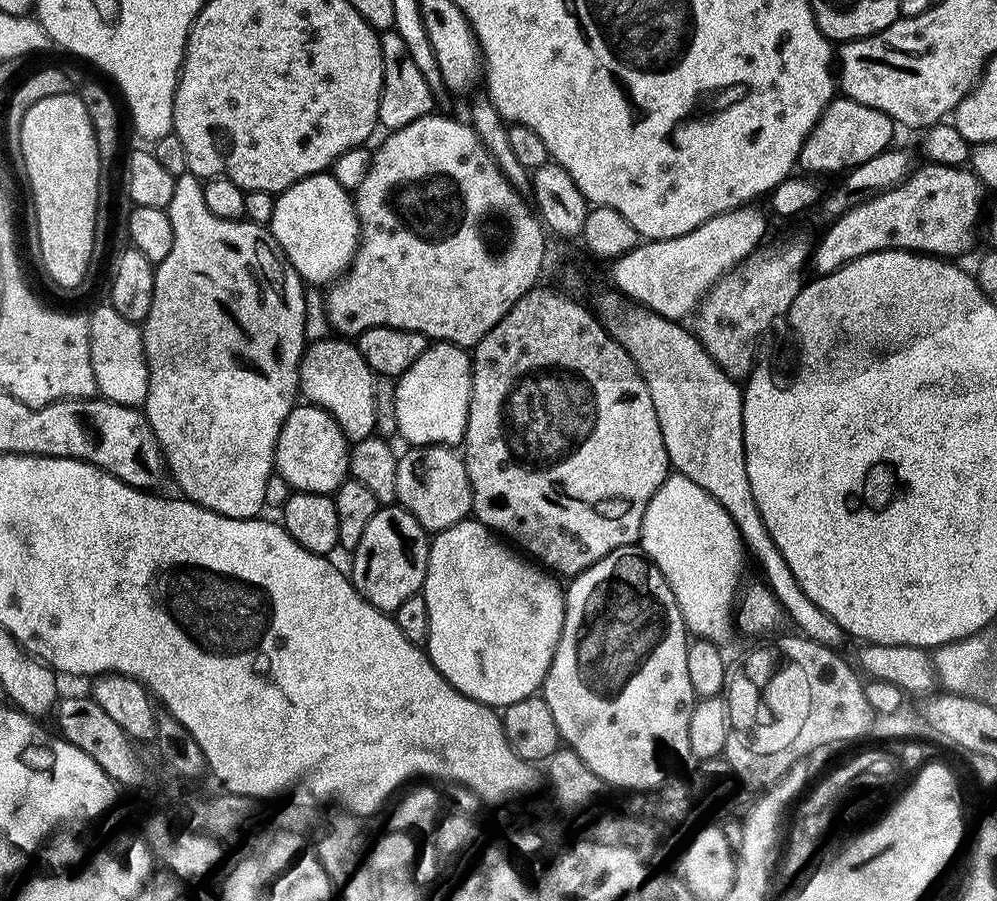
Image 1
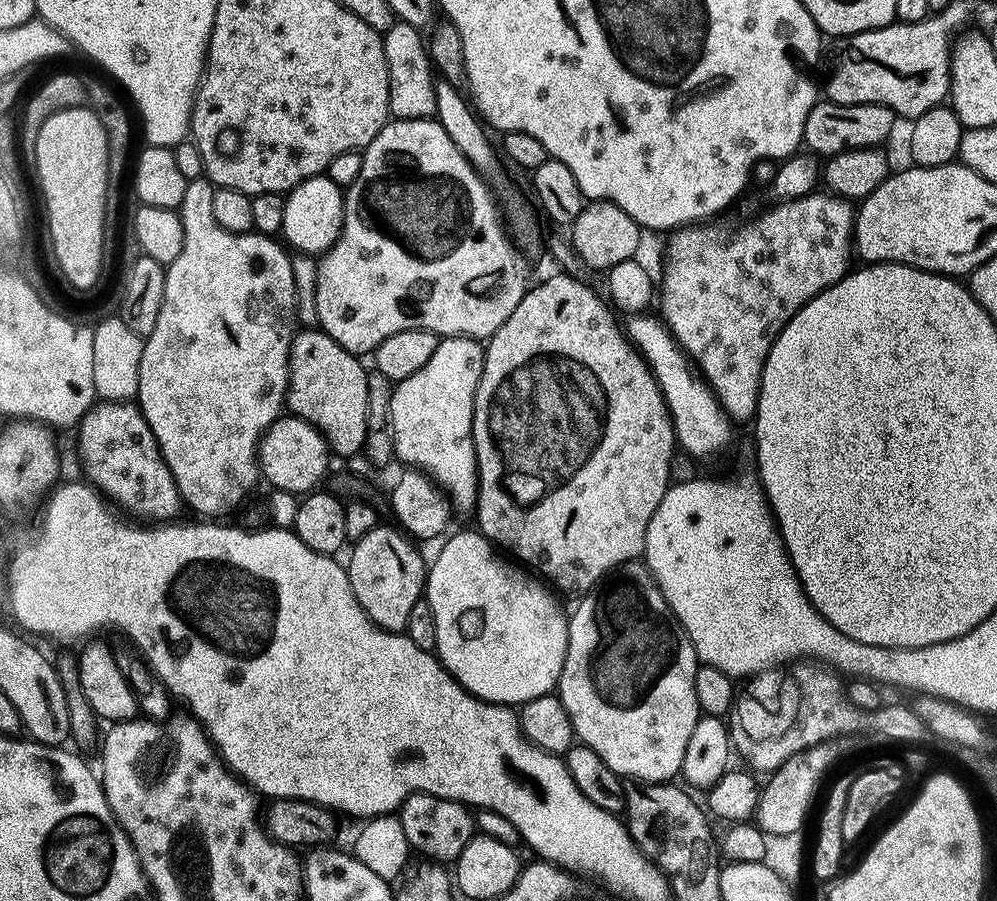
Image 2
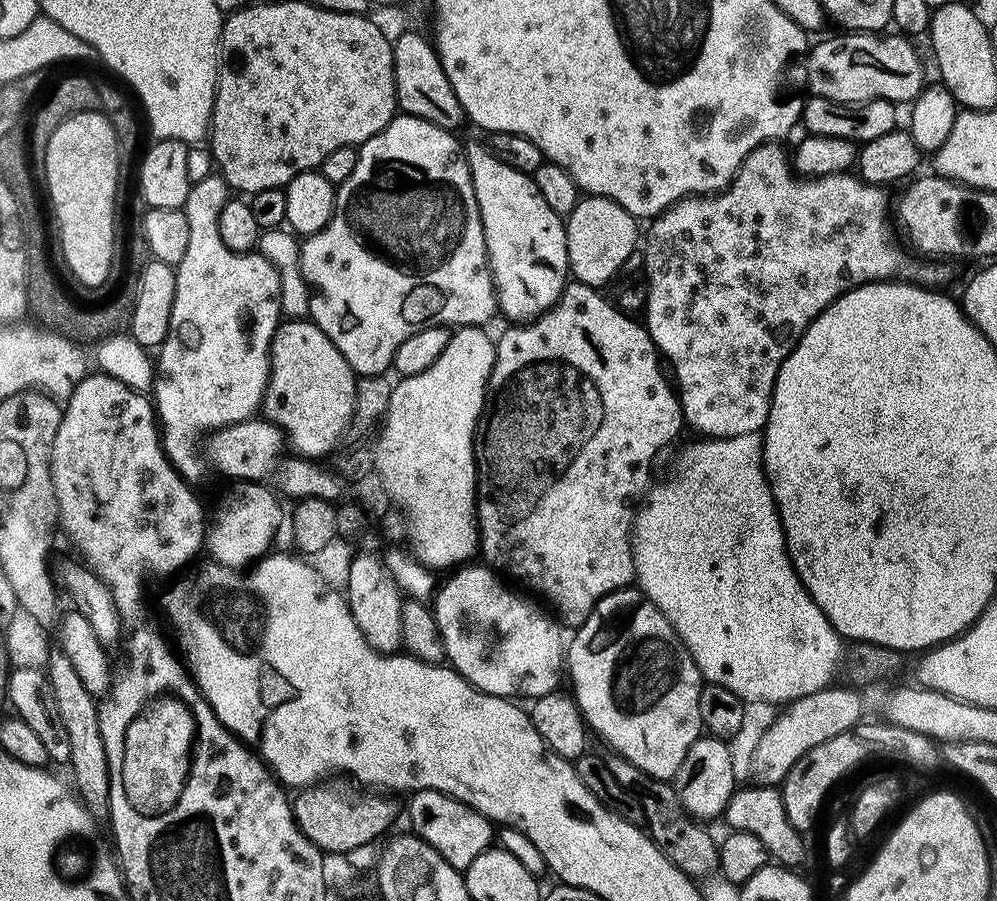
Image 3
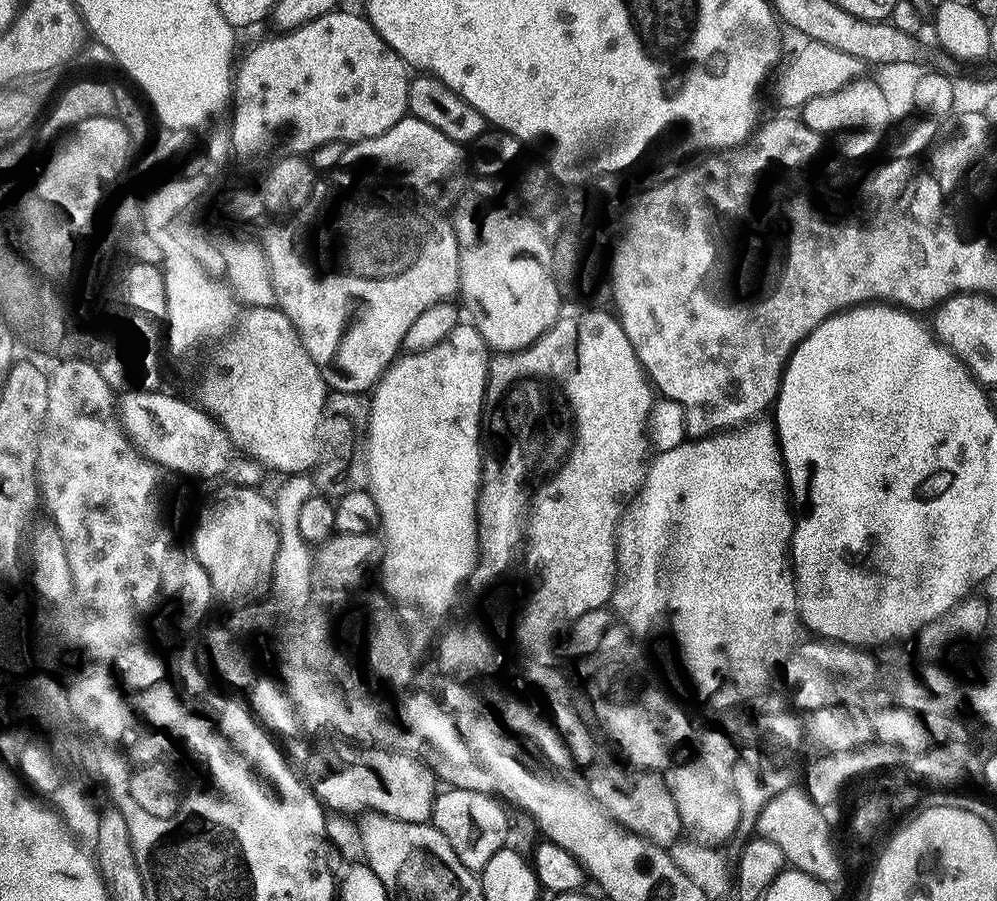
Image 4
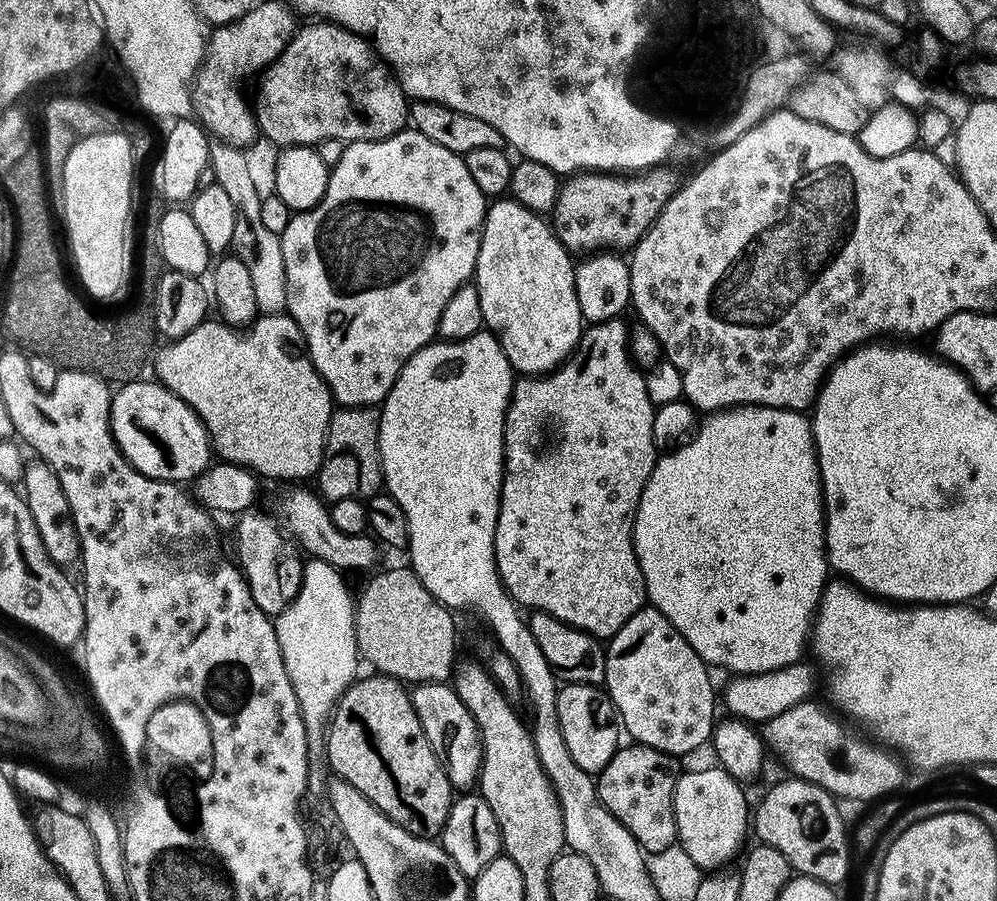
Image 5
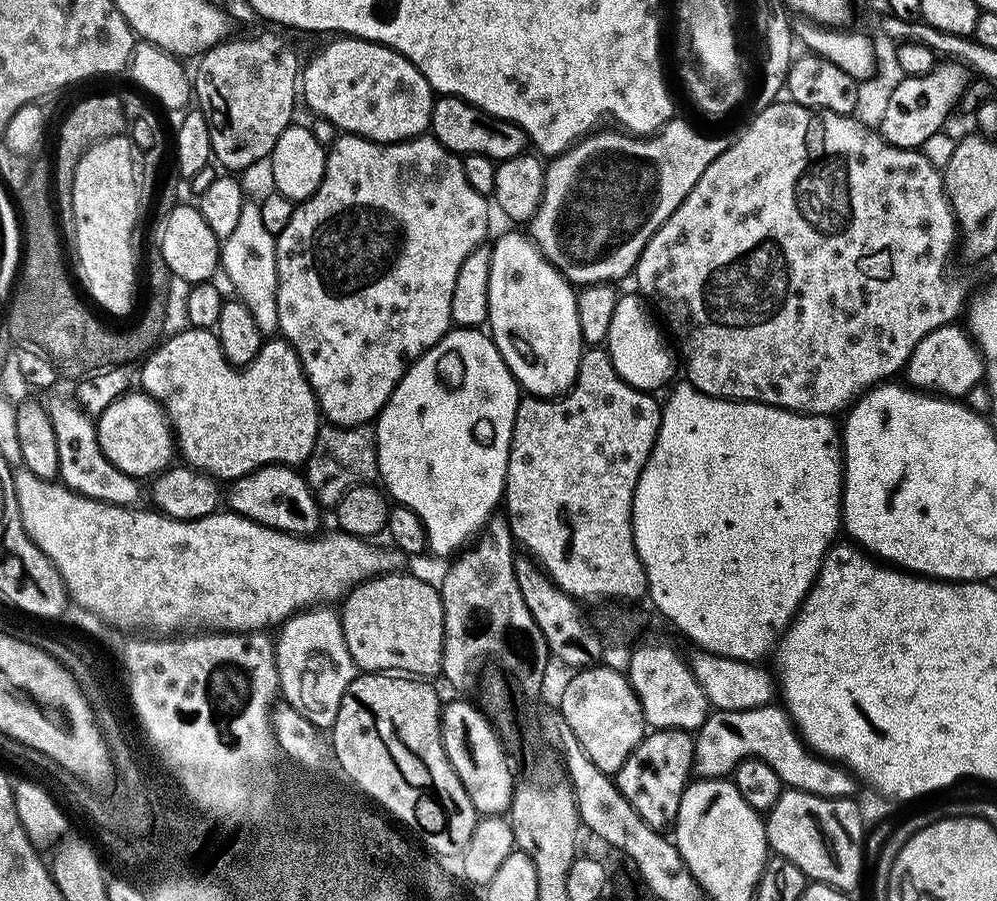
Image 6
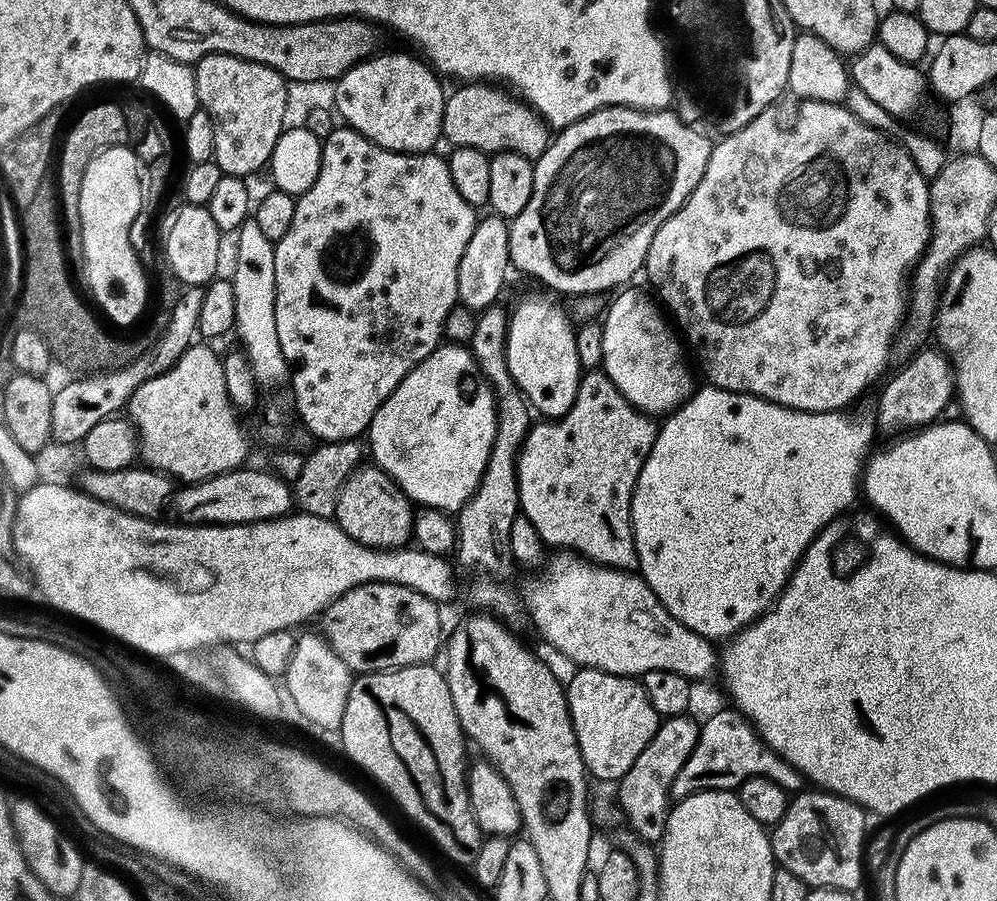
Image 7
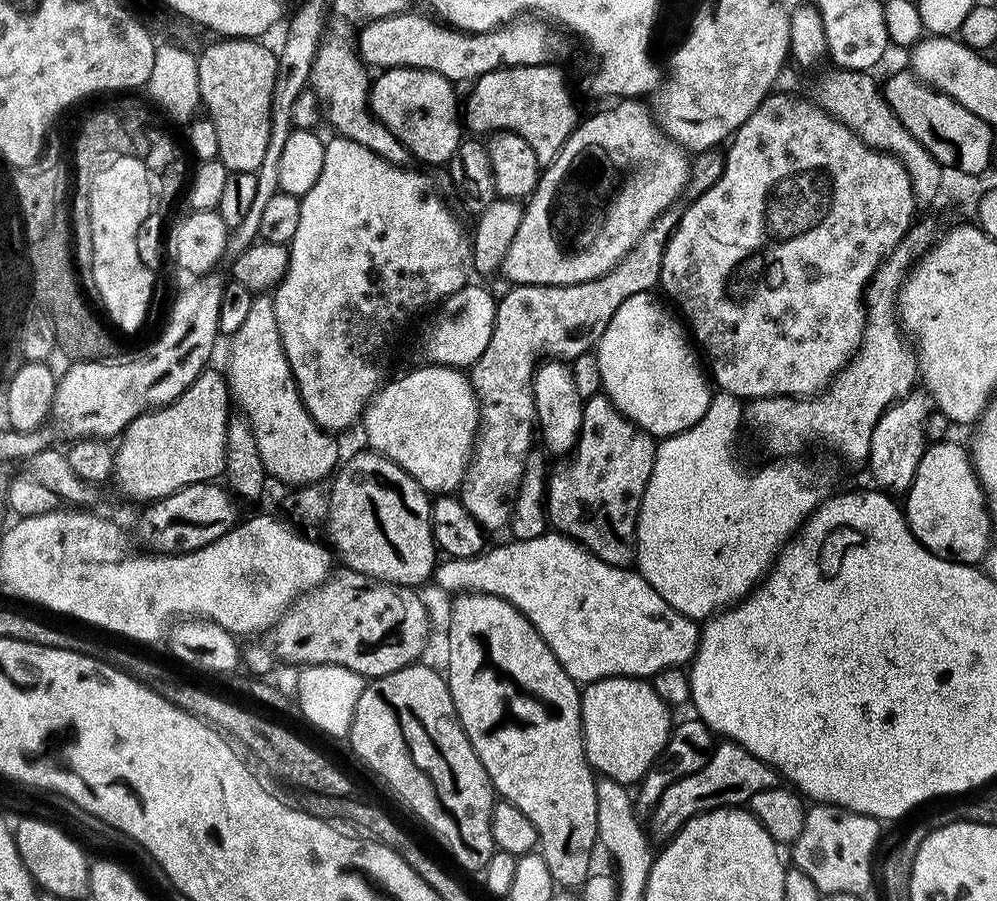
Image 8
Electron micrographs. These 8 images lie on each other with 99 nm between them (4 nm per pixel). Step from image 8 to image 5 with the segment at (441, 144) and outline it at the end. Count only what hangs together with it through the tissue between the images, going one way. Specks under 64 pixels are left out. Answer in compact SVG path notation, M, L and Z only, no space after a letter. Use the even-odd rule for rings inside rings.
M331 22L313 24L316 24L313 28L308 28L305 32L303 29L295 37L294 43L267 71L264 101L260 108L258 104L258 128L262 136L279 146L315 146L324 140L385 140L395 132L405 131L410 120L410 101L408 102L409 93L401 77L384 62L368 68L373 53L365 37Z

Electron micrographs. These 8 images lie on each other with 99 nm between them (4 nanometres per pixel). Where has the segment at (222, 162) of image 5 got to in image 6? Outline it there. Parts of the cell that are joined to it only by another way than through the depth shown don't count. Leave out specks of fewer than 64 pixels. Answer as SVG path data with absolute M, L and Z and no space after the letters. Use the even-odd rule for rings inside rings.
M246 202L236 223L234 234L220 245L220 268L228 275L238 299L254 318L258 330L265 334L278 329L278 270L276 269L276 237L262 223L262 210L258 204Z

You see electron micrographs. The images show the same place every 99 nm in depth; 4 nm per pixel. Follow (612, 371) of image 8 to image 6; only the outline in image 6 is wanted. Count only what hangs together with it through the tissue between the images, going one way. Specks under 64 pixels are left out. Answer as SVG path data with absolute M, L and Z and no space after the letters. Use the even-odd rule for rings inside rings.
M621 295L614 306L614 318L610 321L610 334L606 341L606 351L618 375L630 386L649 394L655 388L667 385L672 376L672 352L664 341L666 332L659 323L652 321L653 313L648 313L649 305L639 295Z

